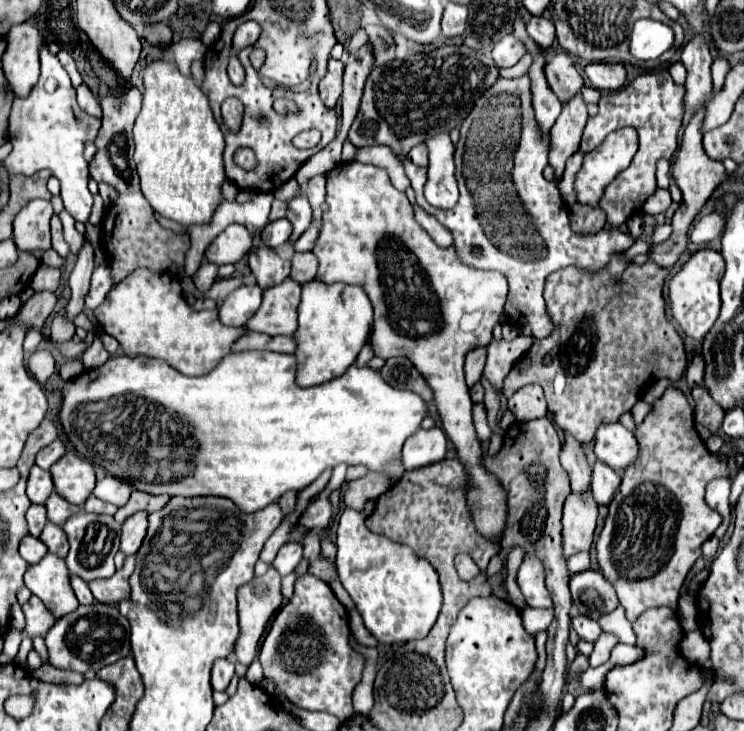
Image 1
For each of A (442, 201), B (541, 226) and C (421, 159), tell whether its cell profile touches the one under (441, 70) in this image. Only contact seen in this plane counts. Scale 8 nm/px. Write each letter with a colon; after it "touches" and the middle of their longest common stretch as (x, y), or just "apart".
A: touches (435, 135)
B: touches (477, 100)
C: touches (413, 146)

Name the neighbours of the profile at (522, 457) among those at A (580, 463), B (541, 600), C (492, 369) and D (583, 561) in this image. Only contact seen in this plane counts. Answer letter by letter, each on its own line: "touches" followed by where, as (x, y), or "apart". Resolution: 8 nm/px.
A: touches (564, 469)
B: touches (545, 575)
C: apart
D: touches (568, 567)

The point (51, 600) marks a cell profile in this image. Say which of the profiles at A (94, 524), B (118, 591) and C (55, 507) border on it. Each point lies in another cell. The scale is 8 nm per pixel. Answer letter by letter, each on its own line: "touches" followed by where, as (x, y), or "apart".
A: touches (67, 567)
B: apart
C: apart

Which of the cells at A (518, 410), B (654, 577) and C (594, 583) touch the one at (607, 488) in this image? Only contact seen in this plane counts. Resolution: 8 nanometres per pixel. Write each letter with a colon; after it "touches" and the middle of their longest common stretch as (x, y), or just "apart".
A: apart
B: touches (616, 491)
C: apart

